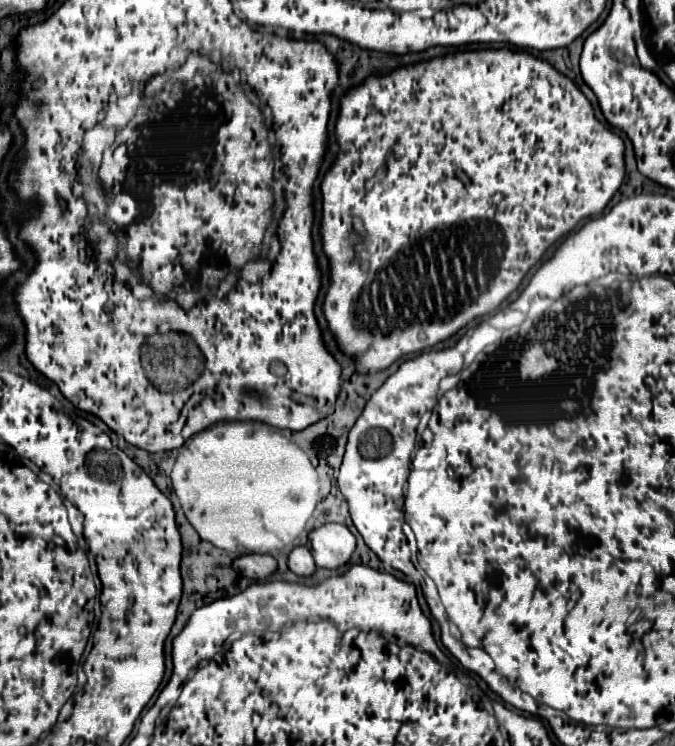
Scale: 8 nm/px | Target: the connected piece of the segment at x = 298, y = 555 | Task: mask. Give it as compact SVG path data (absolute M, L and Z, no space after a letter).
M304 546L294 548L288 558L288 568L298 576L312 576L316 572L316 564L310 550Z

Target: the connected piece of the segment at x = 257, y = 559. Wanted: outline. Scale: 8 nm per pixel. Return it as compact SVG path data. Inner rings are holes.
M240 556L234 560L234 570L252 580L268 578L276 572L276 568L278 562L272 556Z

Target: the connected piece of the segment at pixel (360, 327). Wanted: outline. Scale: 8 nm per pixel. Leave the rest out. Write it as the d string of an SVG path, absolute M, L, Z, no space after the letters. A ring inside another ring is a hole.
M462 52L432 58L416 66L398 68L384 78L368 78L362 86L350 90L342 98L340 116L336 122L336 138L340 154L336 164L322 180L322 242L324 252L332 264L332 282L326 294L324 314L340 349L356 358L358 372L384 370L404 354L416 354L432 348L456 334L476 316L484 316L496 310L520 286L526 272L554 242L574 230L580 220L600 214L606 208L624 180L622 138L594 118L592 104L570 78L556 72L548 62L536 60L526 52ZM368 304L374 304L374 312L368 312Z

